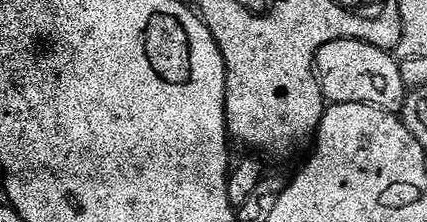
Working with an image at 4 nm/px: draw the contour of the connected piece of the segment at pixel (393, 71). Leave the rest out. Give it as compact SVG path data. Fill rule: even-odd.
M349 37L325 43L315 57L315 71L322 96L332 104L371 104L393 115L400 115L408 96L400 63L388 52L363 40Z

